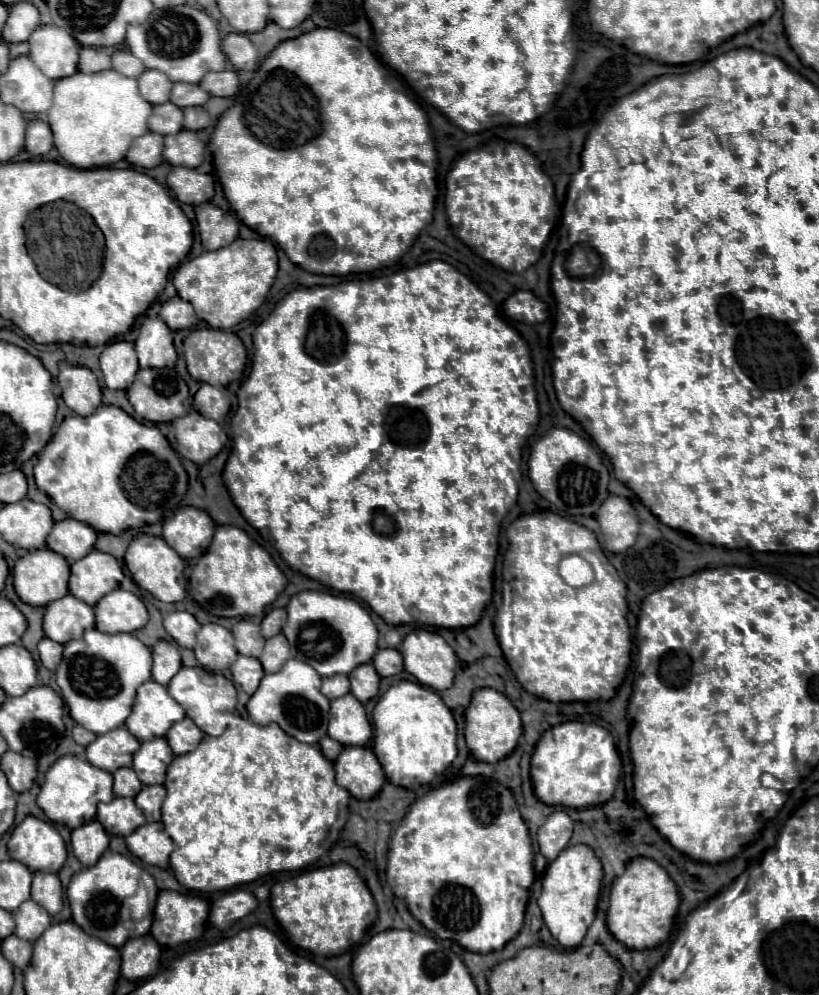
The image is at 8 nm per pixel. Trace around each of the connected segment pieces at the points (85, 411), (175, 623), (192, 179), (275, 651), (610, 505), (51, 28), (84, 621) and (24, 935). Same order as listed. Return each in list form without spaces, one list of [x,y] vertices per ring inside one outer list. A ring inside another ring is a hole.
[[[68,363],[60,365],[58,385],[62,387],[64,403],[76,415],[92,415],[102,403],[102,393],[96,375],[86,367],[74,367]]]
[[[174,611],[164,617],[164,629],[180,645],[192,649],[196,643],[196,631],[200,623],[188,611]]]
[[[174,167],[166,177],[168,187],[178,201],[200,205],[214,197],[214,177],[188,167]]]
[[[280,633],[280,635],[274,635],[274,637],[266,639],[264,653],[260,657],[260,663],[262,663],[264,671],[266,673],[280,671],[280,667],[282,667],[282,663],[286,663],[286,659],[290,659],[290,647],[286,643],[286,637]]]
[[[608,495],[594,517],[600,523],[606,551],[622,553],[636,543],[638,517],[626,497]]]
[[[40,25],[30,35],[28,43],[30,43],[30,59],[48,79],[62,79],[78,71],[78,53],[82,45],[68,31],[62,31],[56,25]]]
[[[74,595],[56,599],[46,607],[44,633],[56,643],[80,639],[86,629],[94,627],[94,609]]]
[[[32,899],[22,903],[14,911],[14,921],[16,921],[14,935],[18,935],[20,939],[26,939],[30,943],[34,943],[34,939],[38,939],[38,935],[42,935],[42,931],[46,931],[46,927],[52,923],[46,909],[42,909]]]

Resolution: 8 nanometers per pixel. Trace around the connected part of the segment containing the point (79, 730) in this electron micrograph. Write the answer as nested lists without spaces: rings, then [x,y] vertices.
[[[76,725],[76,727],[74,727],[74,741],[76,741],[78,745],[84,745],[84,747],[86,747],[86,745],[90,745],[94,739],[96,739],[96,733],[84,729],[82,725]]]

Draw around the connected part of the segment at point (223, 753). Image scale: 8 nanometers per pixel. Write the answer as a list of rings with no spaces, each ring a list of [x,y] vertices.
[[[234,717],[220,737],[206,737],[190,755],[178,755],[166,771],[164,785],[168,795],[162,805],[162,823],[166,807],[166,833],[176,843],[170,865],[176,879],[194,891],[226,891],[268,873],[312,865],[330,851],[348,819],[350,793],[336,785],[332,761],[316,745],[300,743],[282,731],[278,723],[256,725]]]

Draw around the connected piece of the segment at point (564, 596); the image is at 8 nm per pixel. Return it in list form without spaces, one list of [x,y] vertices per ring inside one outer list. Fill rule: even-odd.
[[[536,511],[522,515],[511,523],[506,529],[506,538],[508,543],[501,543],[499,546],[507,546],[502,577],[513,591],[513,622],[510,623],[510,615],[506,623],[501,622],[501,618],[499,621],[497,615],[494,631],[516,679],[528,693],[554,703],[612,699],[630,665],[632,641],[626,617],[626,585],[612,563],[606,559],[596,535],[584,525],[568,521],[552,511]],[[566,555],[580,555],[592,565],[596,575],[592,585],[576,589],[564,583],[558,573],[558,563]]]

